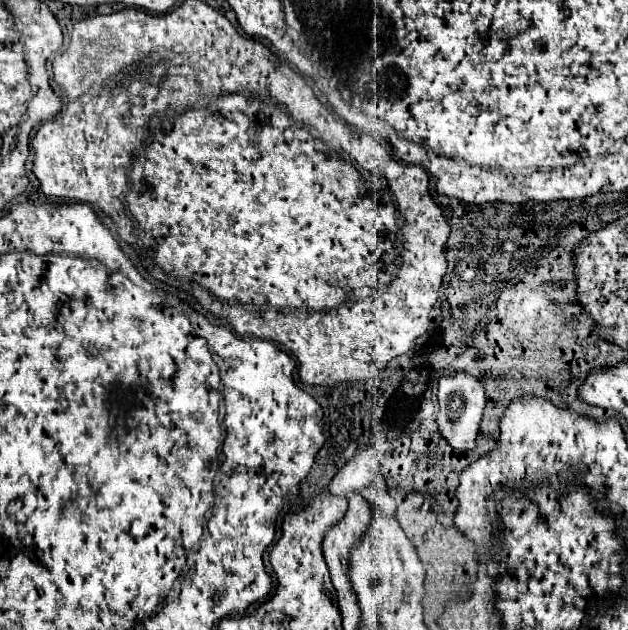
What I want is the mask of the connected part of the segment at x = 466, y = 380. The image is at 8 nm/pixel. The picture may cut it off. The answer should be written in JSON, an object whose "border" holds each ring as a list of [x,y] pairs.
{"border":[[[455,373],[449,377],[439,379],[439,415],[437,415],[437,425],[441,437],[457,451],[471,451],[477,445],[477,435],[479,435],[479,423],[483,417],[485,409],[485,393],[483,385],[467,373]]]}

